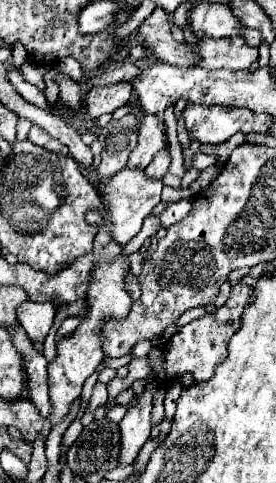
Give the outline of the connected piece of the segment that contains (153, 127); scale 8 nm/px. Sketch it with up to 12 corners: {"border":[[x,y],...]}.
{"border":[[145,114],[129,168],[147,168],[163,148],[159,118]]}

